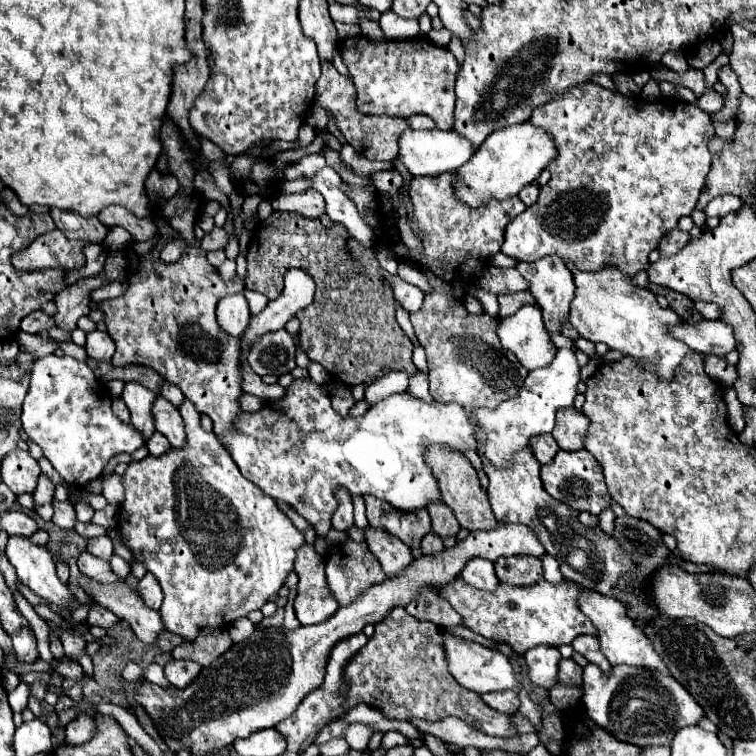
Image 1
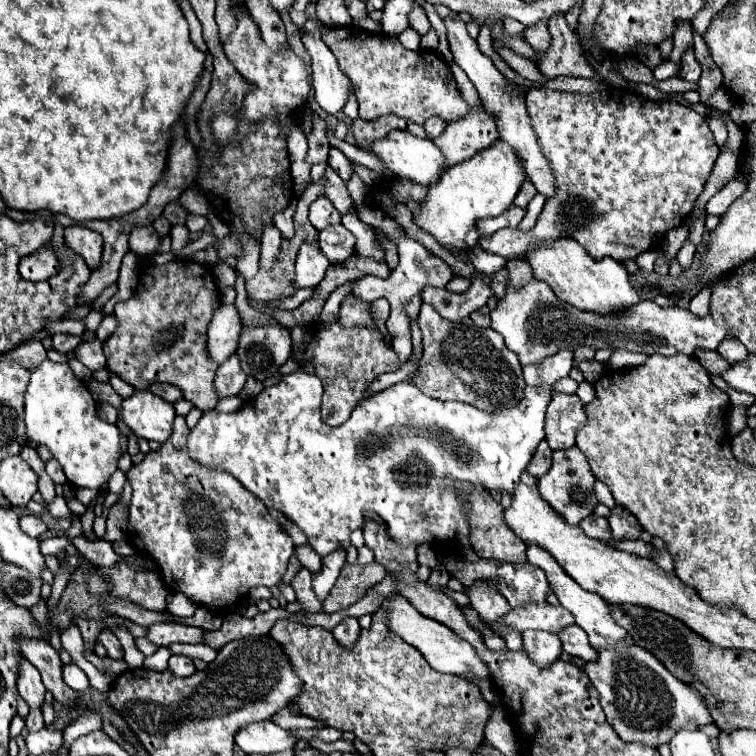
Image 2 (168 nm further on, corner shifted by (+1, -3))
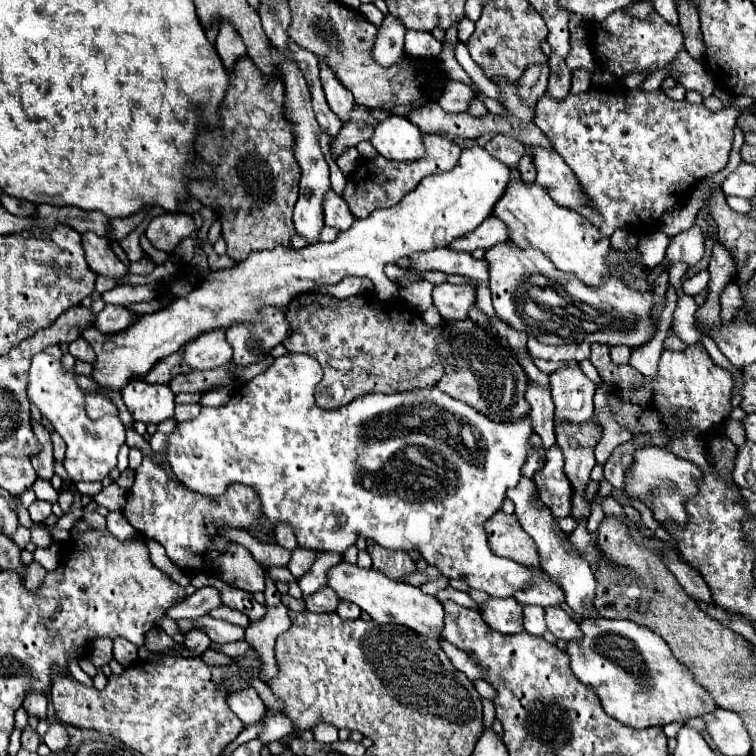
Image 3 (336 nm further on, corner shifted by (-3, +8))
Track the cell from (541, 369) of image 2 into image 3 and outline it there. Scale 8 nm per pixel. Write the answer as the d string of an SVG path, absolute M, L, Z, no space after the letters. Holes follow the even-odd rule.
M529 381L525 399L531 405L531 413L529 413L531 429L533 429L533 433L537 433L541 437L543 447L549 449L551 445L555 445L555 431L553 431L555 405L551 401L551 391Z

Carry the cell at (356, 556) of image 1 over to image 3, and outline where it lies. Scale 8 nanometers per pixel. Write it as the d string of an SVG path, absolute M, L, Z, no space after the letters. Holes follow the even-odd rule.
M329 587L317 589L313 595L303 597L303 601L305 601L305 609L311 613L331 613L337 609L337 603L339 603L337 595Z

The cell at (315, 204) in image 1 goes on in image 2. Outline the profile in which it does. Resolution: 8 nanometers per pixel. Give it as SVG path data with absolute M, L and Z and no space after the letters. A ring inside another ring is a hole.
M319 196L313 204L311 204L311 210L309 210L309 222L317 228L317 230L323 230L331 224L339 224L341 222L341 214L335 210L335 206L325 198L325 196Z

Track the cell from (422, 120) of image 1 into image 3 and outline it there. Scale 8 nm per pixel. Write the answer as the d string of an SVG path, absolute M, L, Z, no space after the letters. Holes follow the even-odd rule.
M449 81L441 99L439 99L439 105L447 113L463 113L463 111L467 111L467 107L473 99L475 99L475 93L467 85L457 83L457 81Z

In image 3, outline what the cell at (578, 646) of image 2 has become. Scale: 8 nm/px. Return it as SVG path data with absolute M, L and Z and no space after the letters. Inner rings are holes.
M547 607L545 609L545 623L547 629L557 637L557 639L579 639L581 629L579 625L561 609L561 607Z

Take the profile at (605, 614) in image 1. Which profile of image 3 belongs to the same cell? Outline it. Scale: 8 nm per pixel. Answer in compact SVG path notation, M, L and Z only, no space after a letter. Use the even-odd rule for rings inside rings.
M521 477L521 481L519 481L515 487L507 489L507 497L515 503L515 515L517 515L519 523L521 523L521 527L523 527L523 529L533 537L533 541L537 543L537 549L539 549L539 555L541 555L541 569L543 569L545 573L549 573L551 577L557 577L557 579L559 579L559 585L561 585L561 589L565 591L565 601L567 601L567 605L569 605L573 611L577 611L583 619L595 617L595 615L597 615L595 611L589 613L589 611L583 609L583 603L593 601L593 597L595 597L595 587L597 587L595 575L593 575L591 567L585 565L585 559L577 553L577 549L575 549L573 545L569 545L569 543L563 541L561 529L559 529L555 517L549 513L549 509L547 509L547 507L541 507L541 509L539 509L539 507L535 505L535 483L533 483L533 479Z

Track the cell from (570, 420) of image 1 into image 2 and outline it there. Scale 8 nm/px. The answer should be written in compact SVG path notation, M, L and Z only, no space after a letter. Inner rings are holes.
M553 394L547 408L545 434L551 450L565 450L575 446L575 434L585 426L587 416L581 400L575 394Z

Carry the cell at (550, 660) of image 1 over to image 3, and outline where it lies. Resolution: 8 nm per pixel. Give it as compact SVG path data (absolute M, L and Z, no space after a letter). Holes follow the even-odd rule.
M523 605L523 623L525 623L525 631L531 635L543 635L545 629L545 615L543 615L543 607L539 605Z

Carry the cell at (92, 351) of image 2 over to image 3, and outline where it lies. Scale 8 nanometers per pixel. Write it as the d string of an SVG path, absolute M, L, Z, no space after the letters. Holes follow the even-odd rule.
M81 337L81 339L75 339L73 343L69 343L69 353L79 359L79 361L85 361L85 363L93 363L95 361L95 351L91 349L91 345Z

